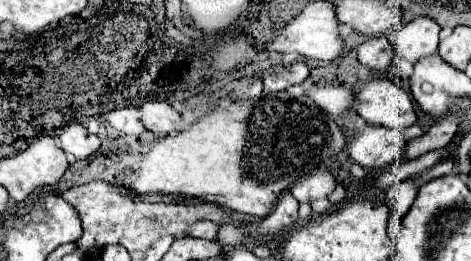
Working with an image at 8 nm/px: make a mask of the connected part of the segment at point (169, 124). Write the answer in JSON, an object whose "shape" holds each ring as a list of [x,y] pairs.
{"shape":[[[144,101],[140,107],[140,121],[148,131],[154,131],[158,135],[170,135],[176,131],[182,131],[180,115],[166,103],[166,101]]]}

